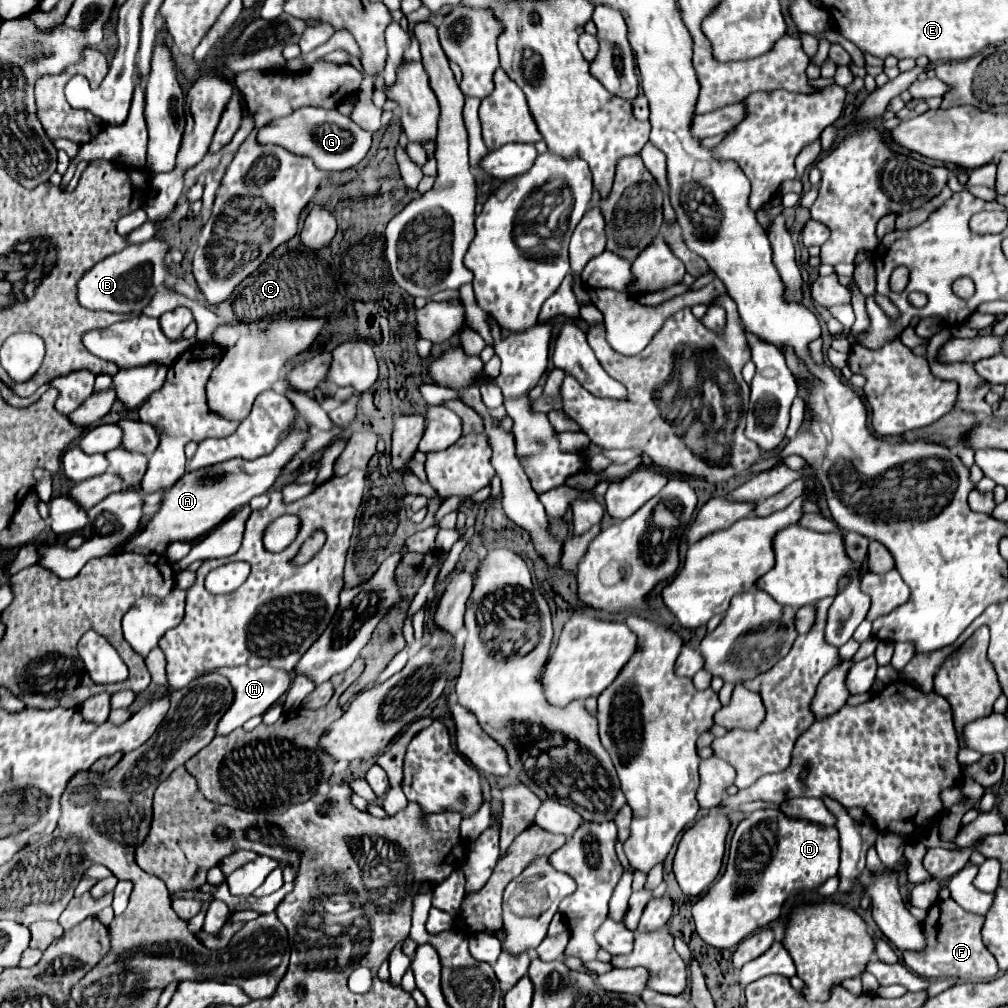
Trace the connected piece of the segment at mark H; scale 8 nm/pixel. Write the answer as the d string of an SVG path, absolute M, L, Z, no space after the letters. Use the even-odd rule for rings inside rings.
M247 665L220 667L211 670L209 673L220 673L220 675L228 677L232 687L234 687L234 701L232 701L232 705L228 707L228 711L220 717L220 721L216 725L216 735L218 737L232 733L236 727L242 727L250 717L262 715L290 687L290 675L286 671L272 669L272 667L260 667L260 669L250 669Z

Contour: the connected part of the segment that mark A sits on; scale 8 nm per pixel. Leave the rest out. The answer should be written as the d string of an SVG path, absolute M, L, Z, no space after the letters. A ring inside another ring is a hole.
M298 429L294 433L288 433L286 439L278 443L278 447L264 457L258 457L254 461L246 459L230 459L212 467L196 469L184 473L170 489L164 491L162 507L156 515L150 517L150 521L142 527L140 533L136 533L128 543L120 545L120 553L164 553L166 547L174 541L190 543L204 533L212 531L216 525L220 525L232 511L246 505L252 497L264 495L280 475L286 461L290 461L308 439L308 433L304 429Z

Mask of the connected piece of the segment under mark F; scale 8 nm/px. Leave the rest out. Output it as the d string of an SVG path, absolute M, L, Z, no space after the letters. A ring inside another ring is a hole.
M952 899L934 903L922 921L926 947L922 951L902 951L906 967L922 977L964 977L970 981L994 979L1000 969L982 941L982 923L984 917L964 911Z

